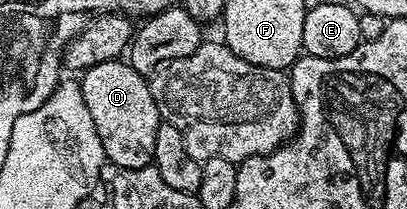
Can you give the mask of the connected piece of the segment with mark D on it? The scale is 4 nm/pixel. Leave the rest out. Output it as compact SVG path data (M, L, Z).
M122 59L101 62L88 68L81 76L81 87L85 106L89 110L89 118L93 118L93 126L97 126L97 138L101 138L103 155L108 161L112 160L115 168L146 168L155 159L155 143L157 130L160 126L157 102L153 102L153 94L148 77L137 74L130 63Z

